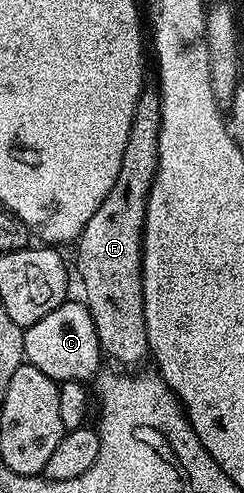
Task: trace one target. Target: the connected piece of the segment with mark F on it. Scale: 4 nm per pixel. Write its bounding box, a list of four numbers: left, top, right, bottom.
[75,89,161,369]

